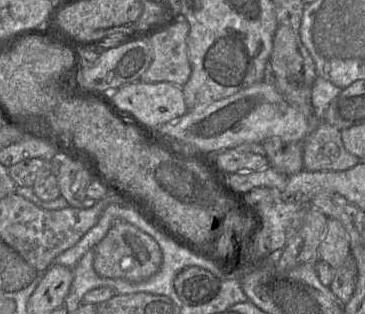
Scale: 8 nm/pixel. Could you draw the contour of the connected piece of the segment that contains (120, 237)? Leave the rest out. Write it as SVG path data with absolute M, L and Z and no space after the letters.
M115 219L104 238L94 247L93 267L105 278L119 278L141 282L153 276L162 264L158 243L147 233L123 219Z

